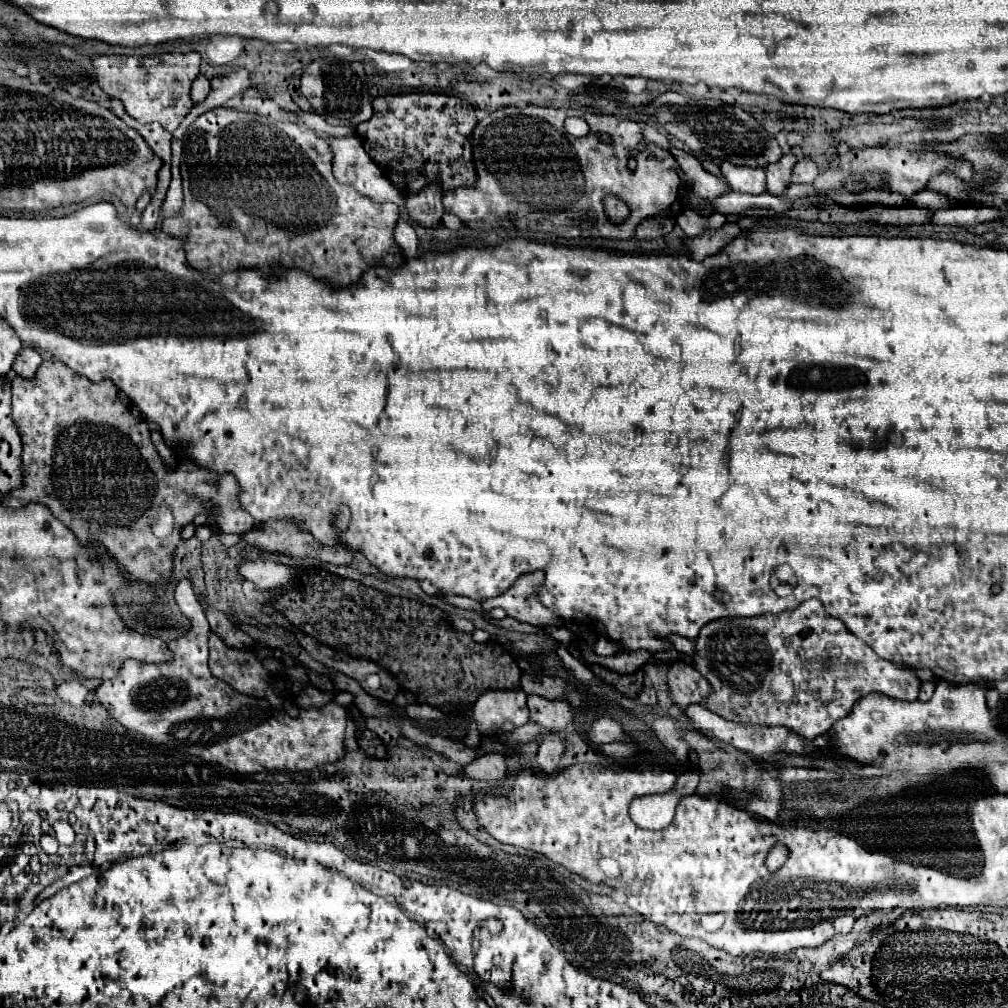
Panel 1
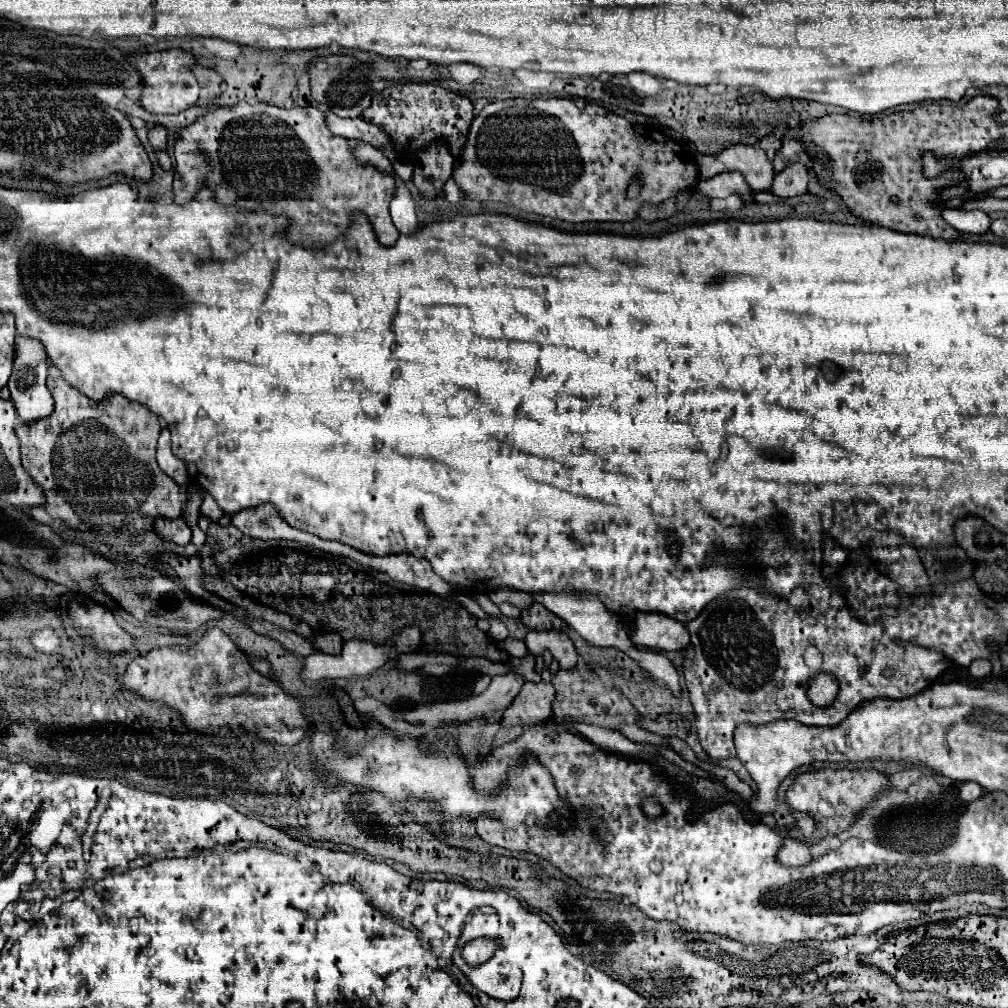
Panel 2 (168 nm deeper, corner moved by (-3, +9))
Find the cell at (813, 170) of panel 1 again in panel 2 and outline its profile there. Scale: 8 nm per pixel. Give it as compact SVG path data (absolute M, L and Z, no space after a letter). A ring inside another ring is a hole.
M793 163L774 174L774 182L772 182L770 192L778 198L800 196L806 192L808 180L810 180L808 170L800 163Z

